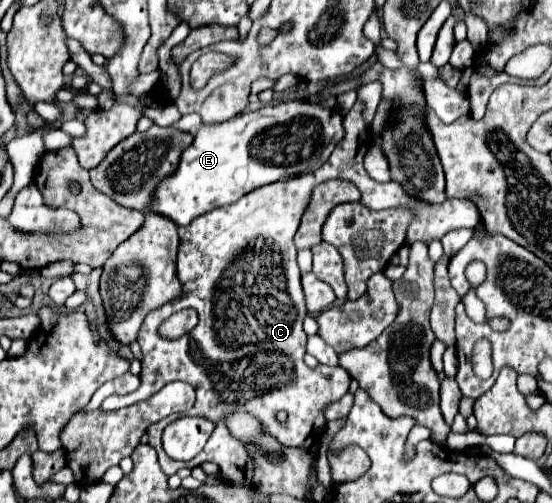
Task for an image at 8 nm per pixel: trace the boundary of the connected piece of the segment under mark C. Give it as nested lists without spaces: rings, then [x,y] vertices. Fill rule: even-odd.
[[[359,99],[351,109],[351,115],[345,119],[343,129],[343,139],[317,171],[259,187],[243,195],[239,201],[217,207],[215,211],[193,219],[187,227],[177,229],[181,241],[177,253],[177,277],[183,283],[183,295],[151,311],[141,327],[141,387],[131,395],[111,395],[101,403],[101,411],[115,411],[151,399],[171,381],[185,381],[195,387],[195,405],[185,415],[205,417],[215,423],[215,429],[197,457],[191,461],[175,461],[163,451],[161,433],[179,415],[169,415],[153,423],[147,429],[147,435],[149,445],[159,455],[163,473],[173,475],[181,467],[197,467],[205,461],[213,461],[231,483],[251,485],[253,459],[249,459],[245,447],[229,435],[223,423],[225,411],[251,411],[281,443],[287,443],[289,447],[313,447],[315,439],[321,437],[325,423],[321,407],[347,393],[351,377],[343,367],[319,364],[311,368],[303,361],[307,345],[303,319],[307,317],[307,309],[299,283],[301,277],[293,235],[315,185],[329,179],[347,179],[359,187],[361,203],[369,209],[407,207],[413,211],[411,225],[407,227],[407,243],[410,245],[415,241],[429,243],[441,239],[453,229],[475,227],[481,221],[481,215],[471,201],[447,199],[441,205],[429,205],[405,195],[399,183],[373,181],[363,169],[363,157],[369,149],[369,129],[365,127],[363,103]],[[187,307],[199,313],[199,325],[177,341],[161,339],[157,333],[159,325],[171,313]],[[277,411],[289,413],[285,425],[275,419]]]

